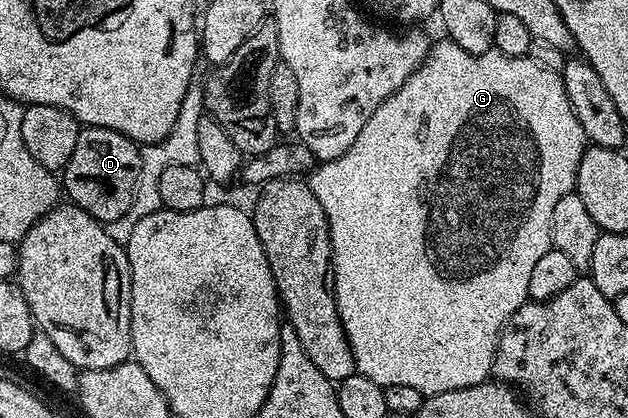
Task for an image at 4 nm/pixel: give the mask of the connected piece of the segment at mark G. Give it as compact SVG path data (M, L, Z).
M447 37L441 38L441 40L441 43L433 42L431 46L429 46L428 58L425 59L424 64L405 81L402 85L402 89L398 89L390 97L386 97L386 101L382 101L382 105L378 105L378 109L374 109L370 121L366 121L366 125L362 125L362 133L358 133L358 137L354 137L354 145L350 145L350 149L346 149L346 153L342 153L342 157L321 162L306 179L308 188L312 190L314 197L318 197L318 201L322 205L322 209L328 218L330 241L332 242L330 286L336 297L338 317L342 321L344 332L350 341L350 349L354 353L357 372L366 377L370 377L370 381L374 381L374 385L378 385L379 387L385 388L392 385L410 385L411 388L418 389L424 397L437 395L438 393L446 393L450 389L466 389L467 387L473 387L474 385L485 382L485 380L492 375L492 366L494 365L494 357L496 356L496 346L500 340L500 332L504 330L504 326L508 323L508 318L511 317L523 303L529 302L528 290L530 289L530 272L534 270L534 265L537 261L542 258L542 253L553 250L550 221L554 217L554 205L558 205L558 201L562 201L562 197L566 197L575 192L578 165L582 161L582 153L585 147L589 146L589 141L584 136L582 125L578 125L578 117L574 117L574 109L570 105L570 97L566 97L566 85L564 84L564 80L557 72L555 75L550 68L543 67L538 60L532 59L533 57L529 57L528 55L506 57L506 53L502 53L495 49L482 53L481 55L475 55L466 49L462 49Z

